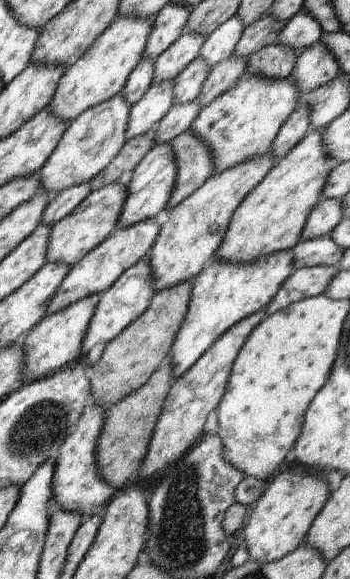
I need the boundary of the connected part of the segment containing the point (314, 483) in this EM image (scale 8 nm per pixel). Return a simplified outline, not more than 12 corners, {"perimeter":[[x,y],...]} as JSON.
{"perimeter":[[279,473],[243,526],[249,559],[302,545],[329,499],[327,479]]}

